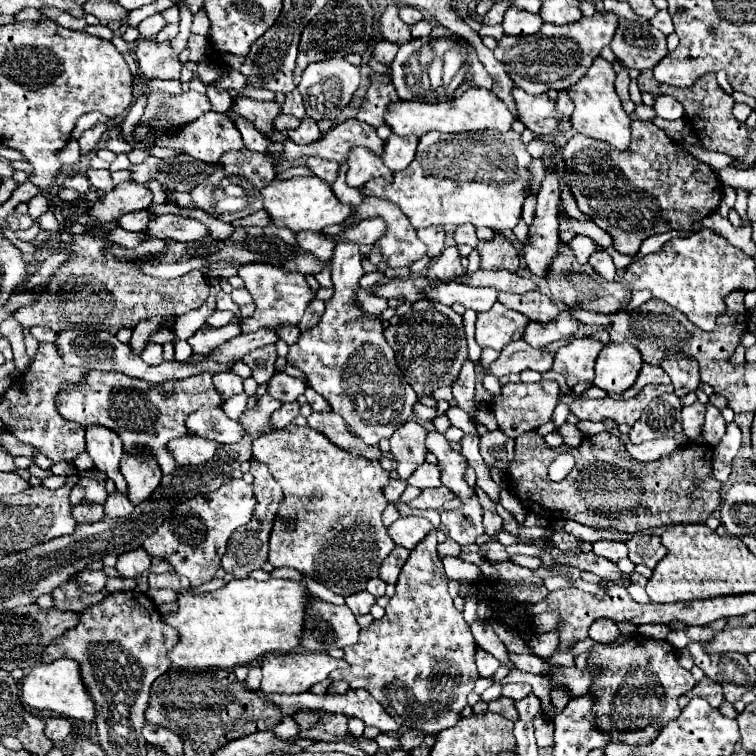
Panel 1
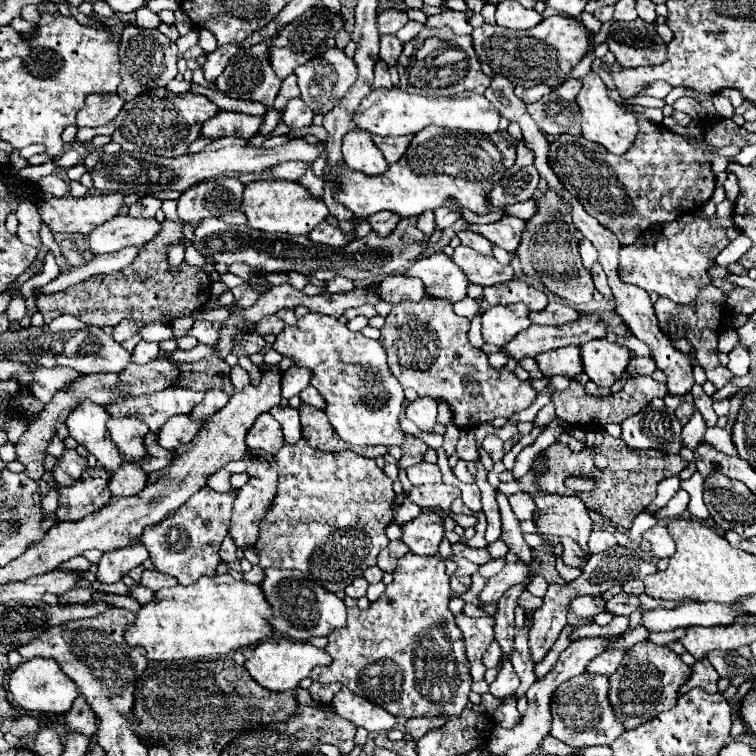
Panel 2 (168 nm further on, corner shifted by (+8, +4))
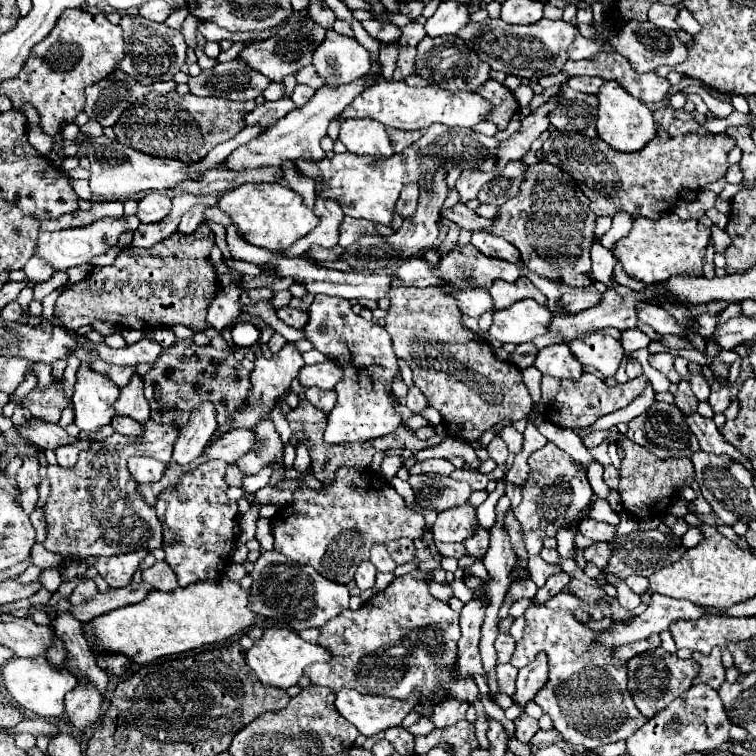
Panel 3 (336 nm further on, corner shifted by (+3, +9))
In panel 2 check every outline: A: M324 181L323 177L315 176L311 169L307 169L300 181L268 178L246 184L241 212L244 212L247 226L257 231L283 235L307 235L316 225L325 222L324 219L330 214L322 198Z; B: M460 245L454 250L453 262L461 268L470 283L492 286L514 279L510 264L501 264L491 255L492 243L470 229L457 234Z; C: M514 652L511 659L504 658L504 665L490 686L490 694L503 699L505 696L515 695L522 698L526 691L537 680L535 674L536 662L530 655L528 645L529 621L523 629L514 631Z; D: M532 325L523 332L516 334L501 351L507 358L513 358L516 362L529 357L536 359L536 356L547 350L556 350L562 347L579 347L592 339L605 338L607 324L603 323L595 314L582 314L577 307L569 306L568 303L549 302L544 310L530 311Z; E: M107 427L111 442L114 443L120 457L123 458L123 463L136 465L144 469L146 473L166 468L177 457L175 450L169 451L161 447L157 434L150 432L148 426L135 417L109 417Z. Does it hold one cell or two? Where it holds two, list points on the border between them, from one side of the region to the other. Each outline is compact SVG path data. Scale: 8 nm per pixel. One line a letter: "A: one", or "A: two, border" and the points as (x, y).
A: two, border (299, 181), (314, 197), (321, 198)
B: two, border (460, 243), (475, 250), (490, 255)
C: two, border (510, 659), (513, 670), (519, 678), (515, 694)
D: two, border (582, 315), (561, 325), (532, 323)
E: two, border (149, 431), (143, 437), (143, 446), (147, 451), (148, 458), (141, 464), (142, 468)

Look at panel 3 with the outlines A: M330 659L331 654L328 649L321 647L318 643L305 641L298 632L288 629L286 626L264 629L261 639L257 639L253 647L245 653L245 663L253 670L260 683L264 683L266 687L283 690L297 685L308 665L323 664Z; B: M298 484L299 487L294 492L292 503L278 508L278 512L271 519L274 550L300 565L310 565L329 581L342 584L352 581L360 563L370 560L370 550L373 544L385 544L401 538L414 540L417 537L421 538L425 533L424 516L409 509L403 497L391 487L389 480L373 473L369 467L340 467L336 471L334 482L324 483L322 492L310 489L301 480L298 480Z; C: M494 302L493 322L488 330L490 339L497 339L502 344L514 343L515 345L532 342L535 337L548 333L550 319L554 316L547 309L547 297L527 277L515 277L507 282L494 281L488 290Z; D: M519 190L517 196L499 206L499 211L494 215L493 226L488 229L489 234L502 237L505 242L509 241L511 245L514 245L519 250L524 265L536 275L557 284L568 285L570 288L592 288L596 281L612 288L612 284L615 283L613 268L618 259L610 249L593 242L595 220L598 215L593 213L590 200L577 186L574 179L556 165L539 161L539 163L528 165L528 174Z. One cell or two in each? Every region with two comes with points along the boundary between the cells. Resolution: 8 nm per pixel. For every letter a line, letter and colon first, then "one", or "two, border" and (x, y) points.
A: one
B: one
C: two, border (545, 305), (536, 302), (532, 298), (522, 298), (505, 308), (496, 310)
D: two, border (594, 244), (589, 249), (589, 258), (592, 275), (596, 280)

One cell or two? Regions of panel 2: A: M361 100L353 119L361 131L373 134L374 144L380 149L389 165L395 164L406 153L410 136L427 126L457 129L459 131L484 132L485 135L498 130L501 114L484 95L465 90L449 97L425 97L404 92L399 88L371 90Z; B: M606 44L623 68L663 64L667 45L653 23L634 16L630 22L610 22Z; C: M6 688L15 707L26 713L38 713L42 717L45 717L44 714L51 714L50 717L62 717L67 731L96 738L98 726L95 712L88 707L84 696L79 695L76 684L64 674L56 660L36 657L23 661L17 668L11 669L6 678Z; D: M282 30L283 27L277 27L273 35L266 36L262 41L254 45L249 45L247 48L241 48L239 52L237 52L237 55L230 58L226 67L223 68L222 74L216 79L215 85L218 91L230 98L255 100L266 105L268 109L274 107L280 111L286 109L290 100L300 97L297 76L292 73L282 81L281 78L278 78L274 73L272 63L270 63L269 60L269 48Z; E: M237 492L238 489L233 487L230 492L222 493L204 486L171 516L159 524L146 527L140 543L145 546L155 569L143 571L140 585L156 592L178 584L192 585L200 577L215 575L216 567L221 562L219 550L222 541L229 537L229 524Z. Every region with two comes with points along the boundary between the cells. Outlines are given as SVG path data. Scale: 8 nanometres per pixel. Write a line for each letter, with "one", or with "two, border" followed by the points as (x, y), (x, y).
A: two, border (373, 135), (392, 137), (406, 134), (409, 136)
B: one
C: two, border (78, 694), (71, 706), (60, 716)
D: two, border (282, 81), (273, 99), (273, 106)
E: two, border (154, 569), (172, 575), (179, 583)

